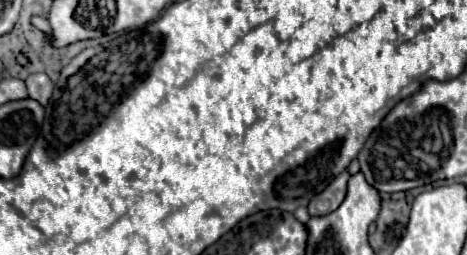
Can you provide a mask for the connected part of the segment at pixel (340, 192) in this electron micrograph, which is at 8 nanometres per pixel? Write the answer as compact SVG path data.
M344 171L320 195L316 195L316 199L312 199L310 205L308 205L310 215L312 217L322 217L322 215L328 215L328 213L336 211L346 197L348 179L350 179L350 175L348 175L348 171Z

